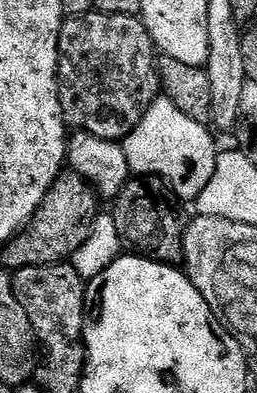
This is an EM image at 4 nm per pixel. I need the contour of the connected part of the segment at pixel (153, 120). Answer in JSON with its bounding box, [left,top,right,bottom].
[122,96,219,201]

